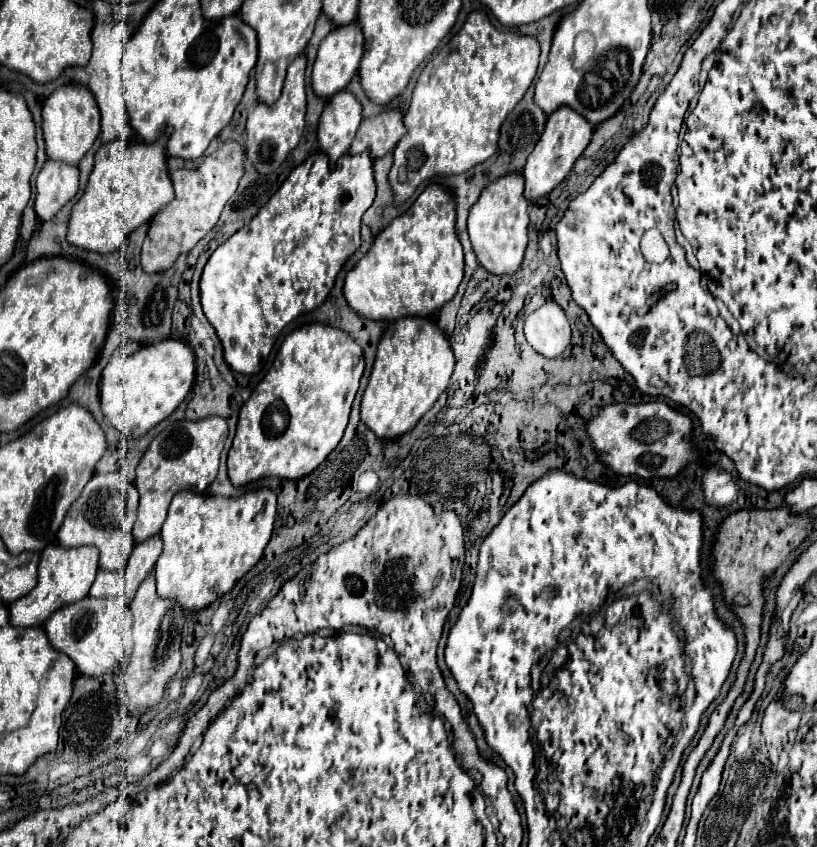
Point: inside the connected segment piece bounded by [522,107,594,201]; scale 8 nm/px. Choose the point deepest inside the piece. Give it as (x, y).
(566, 135)

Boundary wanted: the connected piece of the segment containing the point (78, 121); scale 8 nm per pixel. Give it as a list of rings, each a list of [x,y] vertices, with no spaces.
[[[64,85],[56,89],[42,107],[42,131],[48,159],[78,165],[100,133],[100,109],[94,95],[84,85]]]

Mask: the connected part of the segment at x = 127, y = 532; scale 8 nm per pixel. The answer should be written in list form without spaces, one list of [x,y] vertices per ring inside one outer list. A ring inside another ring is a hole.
[[[120,471],[114,473],[94,473],[86,483],[80,497],[72,503],[66,519],[58,531],[58,545],[72,549],[80,545],[94,545],[100,551],[100,569],[120,571],[128,563],[134,549],[132,527],[138,511],[138,491],[134,483],[128,483]]]

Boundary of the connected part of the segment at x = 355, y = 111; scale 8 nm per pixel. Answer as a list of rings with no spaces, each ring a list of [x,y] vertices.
[[[340,91],[328,99],[318,123],[318,145],[330,163],[348,153],[360,121],[362,105],[350,91]]]

